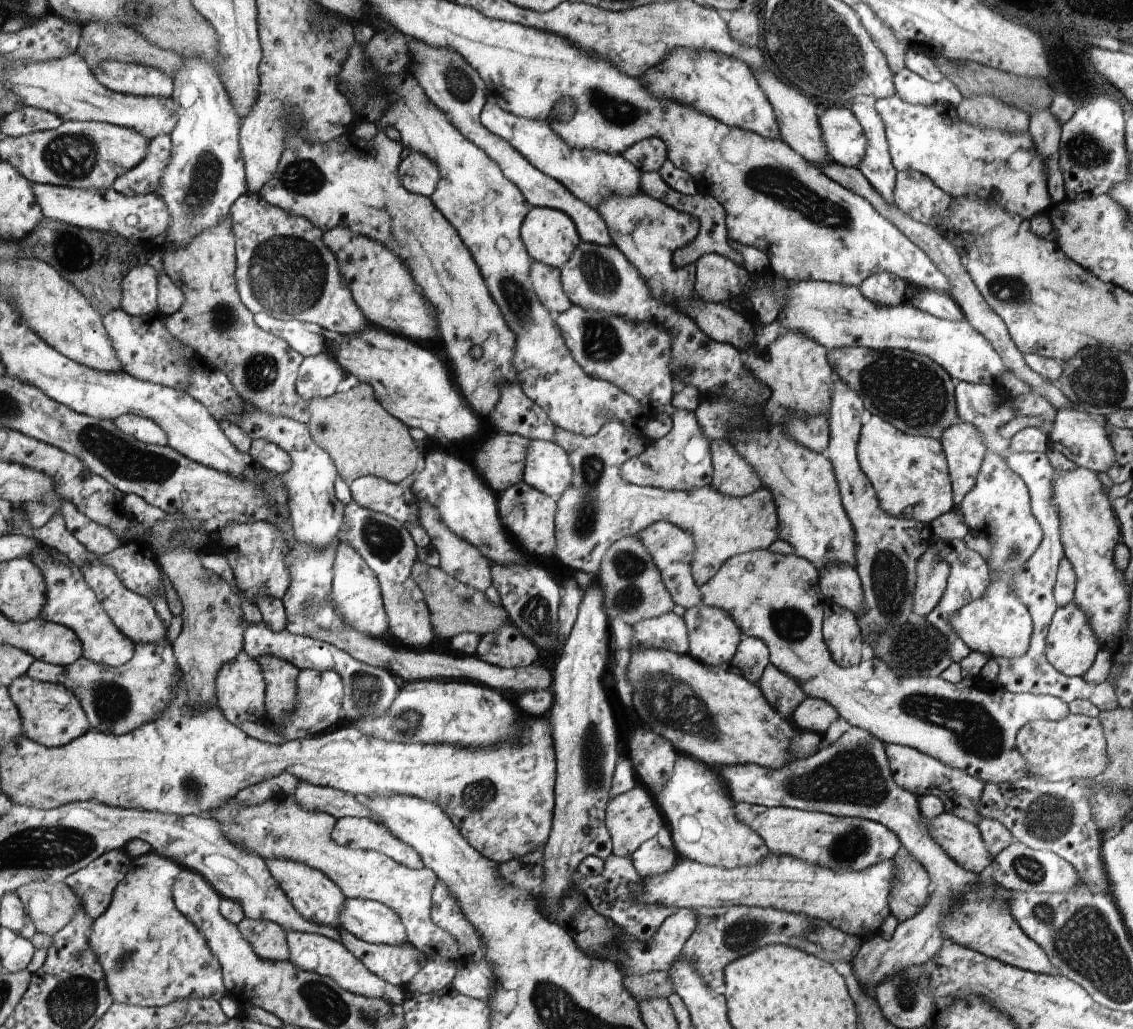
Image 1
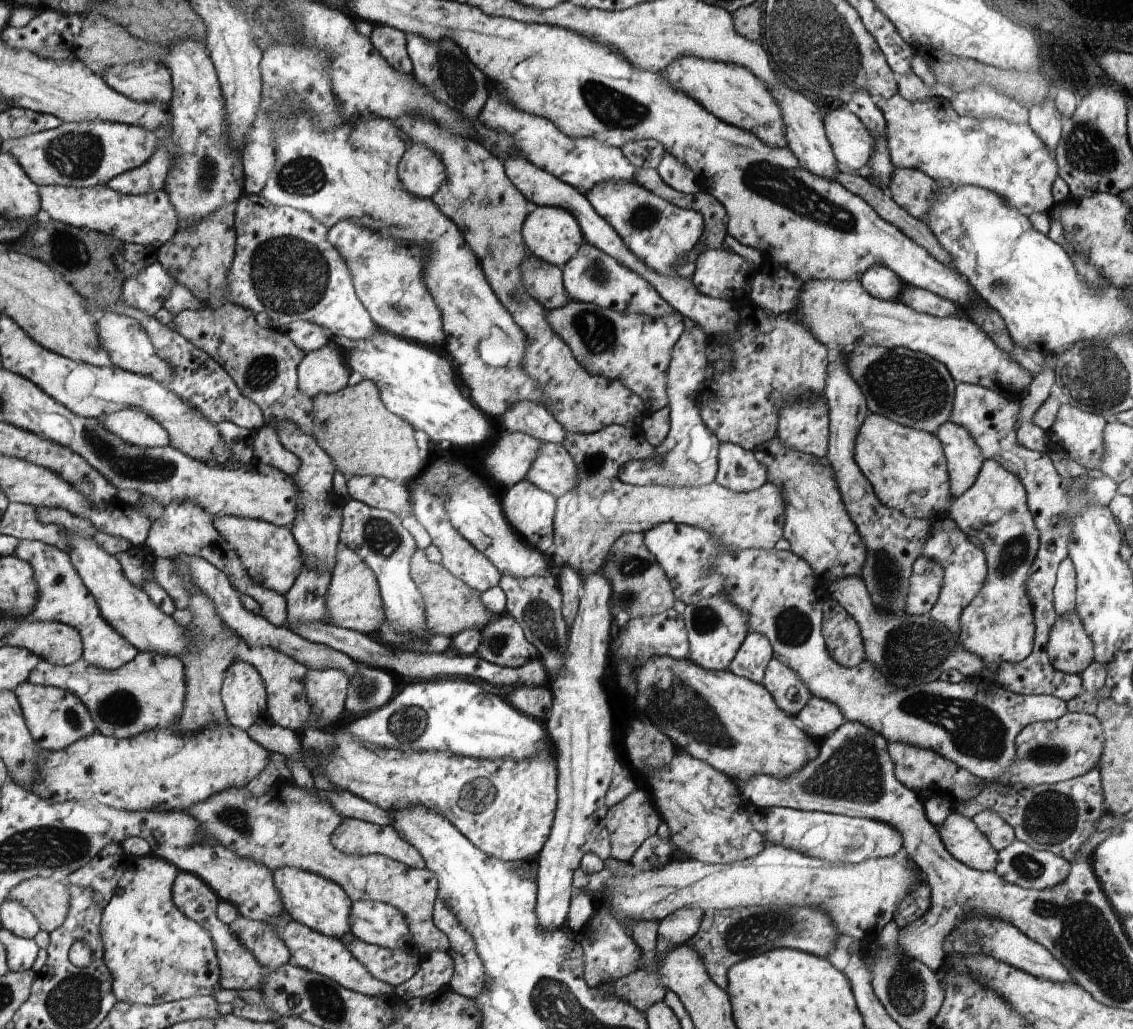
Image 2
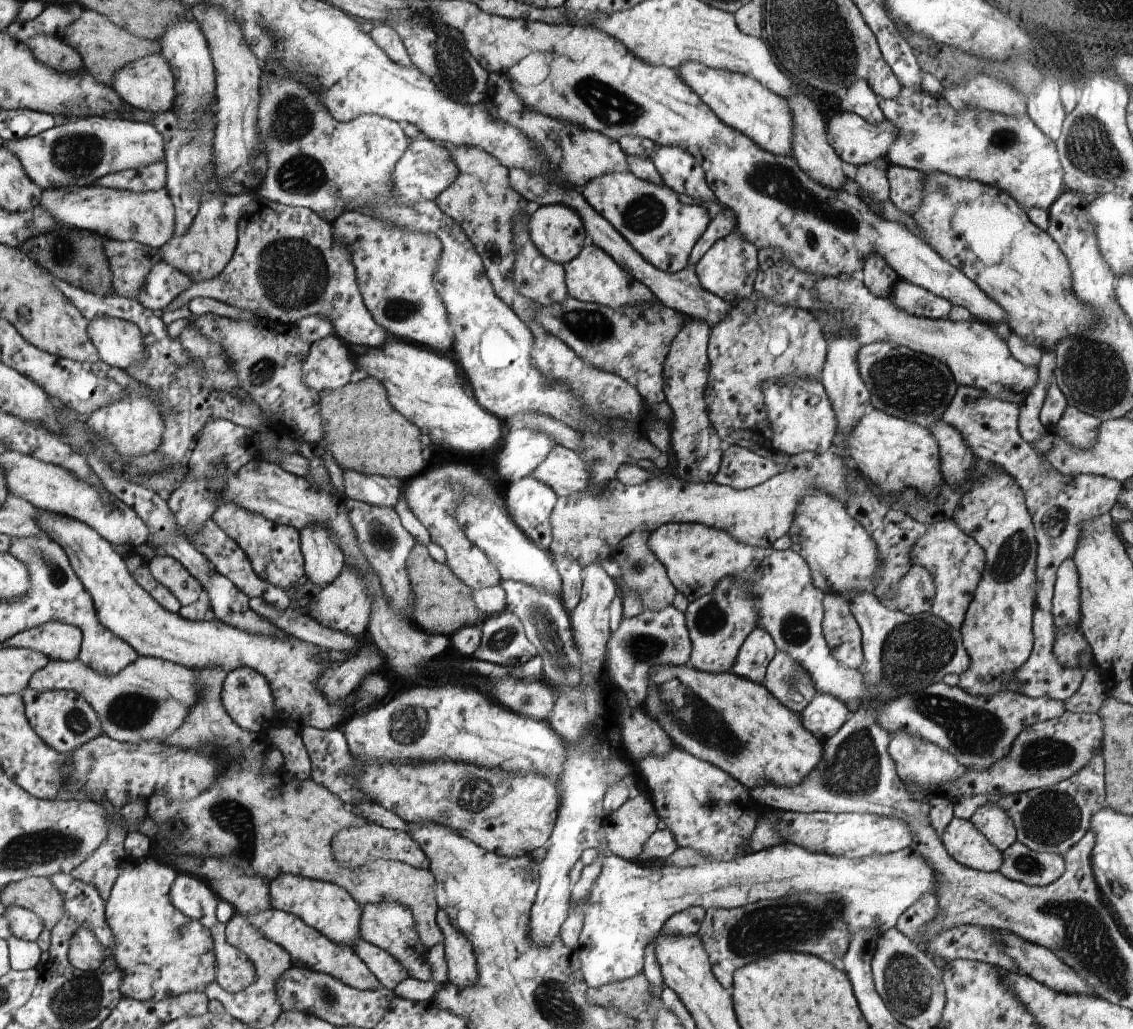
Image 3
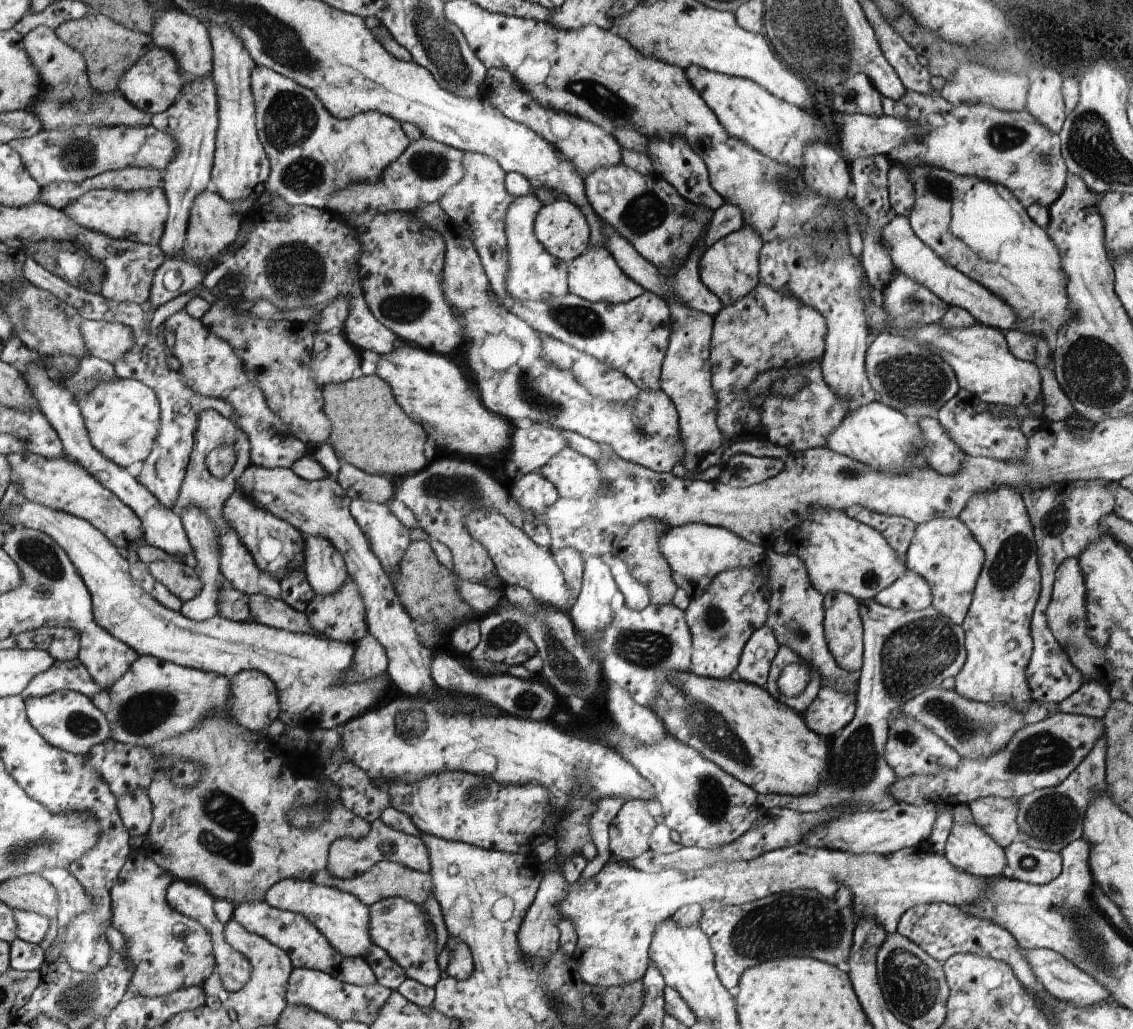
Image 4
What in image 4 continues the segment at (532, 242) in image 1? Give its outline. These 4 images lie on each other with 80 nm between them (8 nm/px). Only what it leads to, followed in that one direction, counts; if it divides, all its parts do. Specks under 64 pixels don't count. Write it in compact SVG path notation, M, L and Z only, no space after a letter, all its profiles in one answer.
M559 198L542 205L536 214L534 232L544 249L569 263L587 249L590 228L580 207Z

